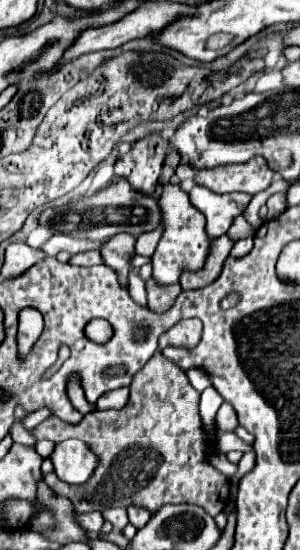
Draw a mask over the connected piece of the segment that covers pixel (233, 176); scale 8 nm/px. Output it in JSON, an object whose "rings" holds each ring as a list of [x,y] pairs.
{"rings":[[[256,156],[244,164],[204,168],[204,170],[196,170],[186,162],[180,162],[176,176],[180,180],[194,178],[200,186],[206,186],[218,194],[224,194],[224,192],[256,194],[270,186],[274,172],[268,168],[268,162],[262,156]]]}

